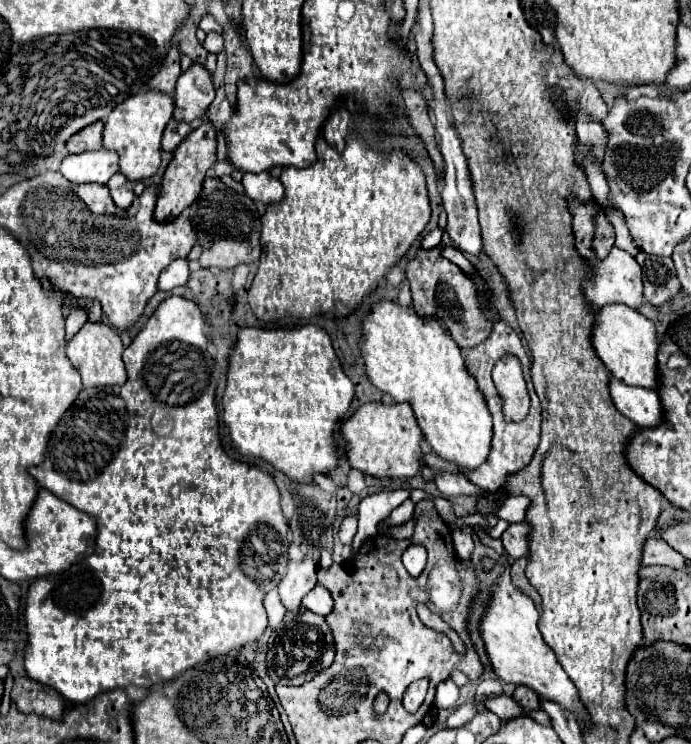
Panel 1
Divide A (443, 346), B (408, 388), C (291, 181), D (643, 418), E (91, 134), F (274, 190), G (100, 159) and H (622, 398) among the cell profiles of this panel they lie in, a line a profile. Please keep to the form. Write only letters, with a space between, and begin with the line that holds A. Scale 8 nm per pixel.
A B
C
D H
E
F
G

